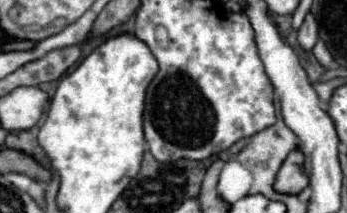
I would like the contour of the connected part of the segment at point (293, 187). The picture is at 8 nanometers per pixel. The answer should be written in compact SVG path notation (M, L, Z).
M295 149L289 153L289 157L285 159L285 163L281 165L277 179L275 179L275 189L279 193L291 193L297 195L301 193L309 181L307 181L307 173L303 171L305 165L305 157L301 153L301 149Z

